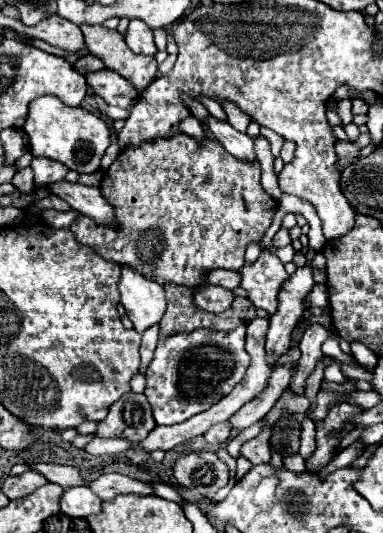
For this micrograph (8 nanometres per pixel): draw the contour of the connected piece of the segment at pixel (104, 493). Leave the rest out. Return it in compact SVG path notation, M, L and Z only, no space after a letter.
M115 472L101 474L99 478L91 480L89 488L101 500L113 500L119 494L129 494L129 492L135 492L135 494L153 494L149 484L145 484L141 480L133 480L133 478L123 476L123 474L115 474Z

